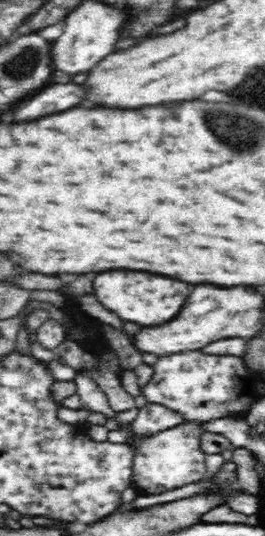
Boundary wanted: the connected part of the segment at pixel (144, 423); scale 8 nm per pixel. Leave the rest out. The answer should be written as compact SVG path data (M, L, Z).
M149 402L139 408L135 420L131 423L130 430L133 433L133 429L135 429L135 433L149 437L156 431L175 427L184 421L186 421L185 414L181 414L179 410L171 409L165 404Z

